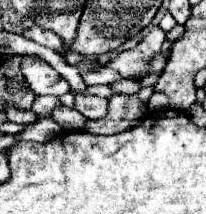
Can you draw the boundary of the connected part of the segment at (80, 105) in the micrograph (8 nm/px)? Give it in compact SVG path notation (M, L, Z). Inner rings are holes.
M75 95L75 109L87 119L101 119L107 113L107 99L95 95Z

